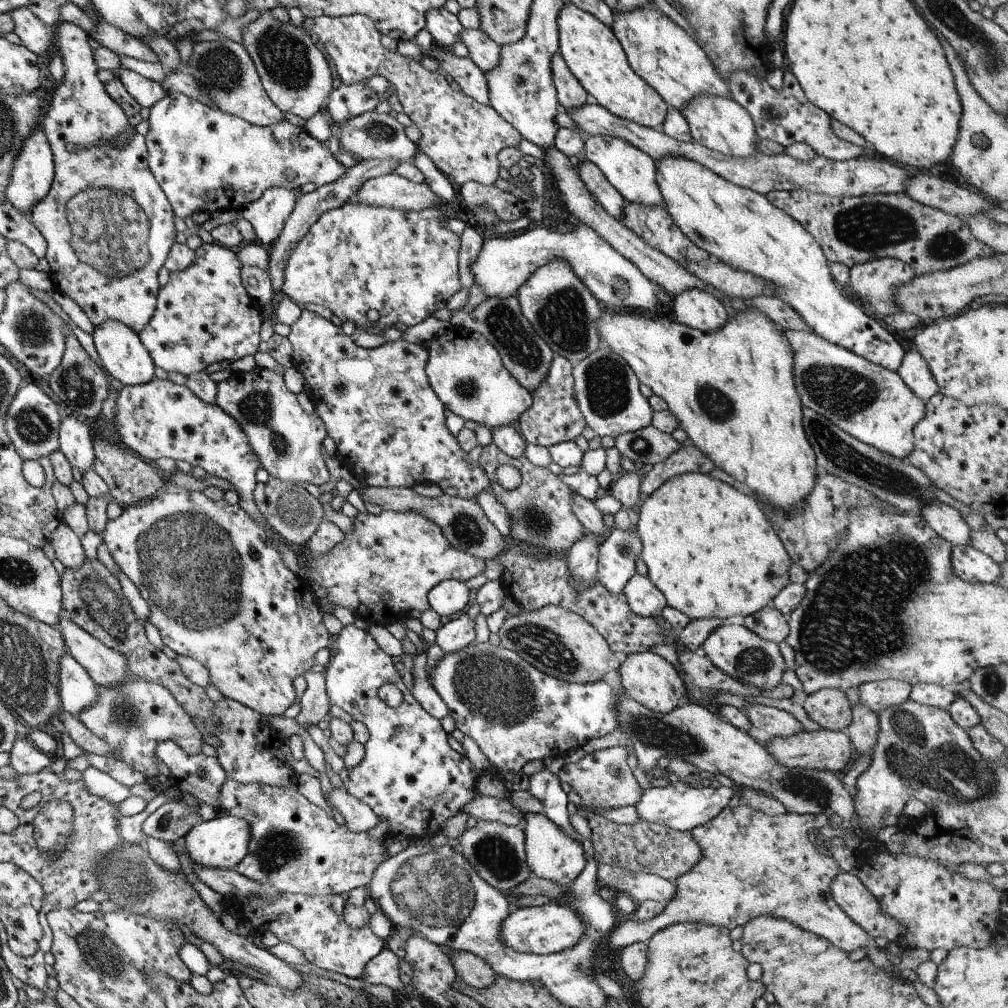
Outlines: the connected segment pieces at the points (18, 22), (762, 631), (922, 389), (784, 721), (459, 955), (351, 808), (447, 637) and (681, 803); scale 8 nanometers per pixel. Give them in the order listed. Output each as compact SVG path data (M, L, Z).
M28 7L18 8L9 13L14 20L14 31L30 52L40 56L55 46L55 39L50 27L40 18L36 18Z
M774 606L761 608L758 612L749 614L742 619L743 625L748 630L777 645L788 636L789 619Z
M910 349L904 353L897 373L912 392L926 402L939 392L938 383L918 349Z
M748 703L745 708L752 726L766 730L772 737L787 737L804 729L794 716L776 707Z
M458 950L452 952L449 958L452 960L457 977L462 978L463 982L470 987L480 990L496 982L494 970L485 964L482 958Z
M332 788L326 800L328 805L336 808L344 816L345 826L348 826L348 830L352 832L370 832L381 824L378 814L368 804L352 797L346 790Z
M462 613L459 618L450 619L439 630L435 631L435 643L445 654L452 654L464 650L466 646L475 643L475 622Z
M671 776L667 786L643 790L636 808L640 821L666 825L677 831L691 831L716 818L727 807L734 793L732 787L715 785L709 779L702 788L691 788L677 776Z

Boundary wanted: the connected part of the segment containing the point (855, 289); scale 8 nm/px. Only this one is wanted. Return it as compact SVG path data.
M884 257L856 263L849 268L849 275L852 292L858 298L864 297L880 313L878 316L884 318L901 312L893 298L895 290L910 282L916 274L908 263Z

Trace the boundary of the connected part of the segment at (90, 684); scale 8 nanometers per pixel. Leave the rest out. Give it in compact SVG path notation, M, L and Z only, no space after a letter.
M68 653L60 658L60 699L63 711L80 718L80 712L98 698L98 686L86 673L86 670Z

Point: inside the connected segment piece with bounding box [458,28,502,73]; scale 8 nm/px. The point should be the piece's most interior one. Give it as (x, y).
(484, 52)

